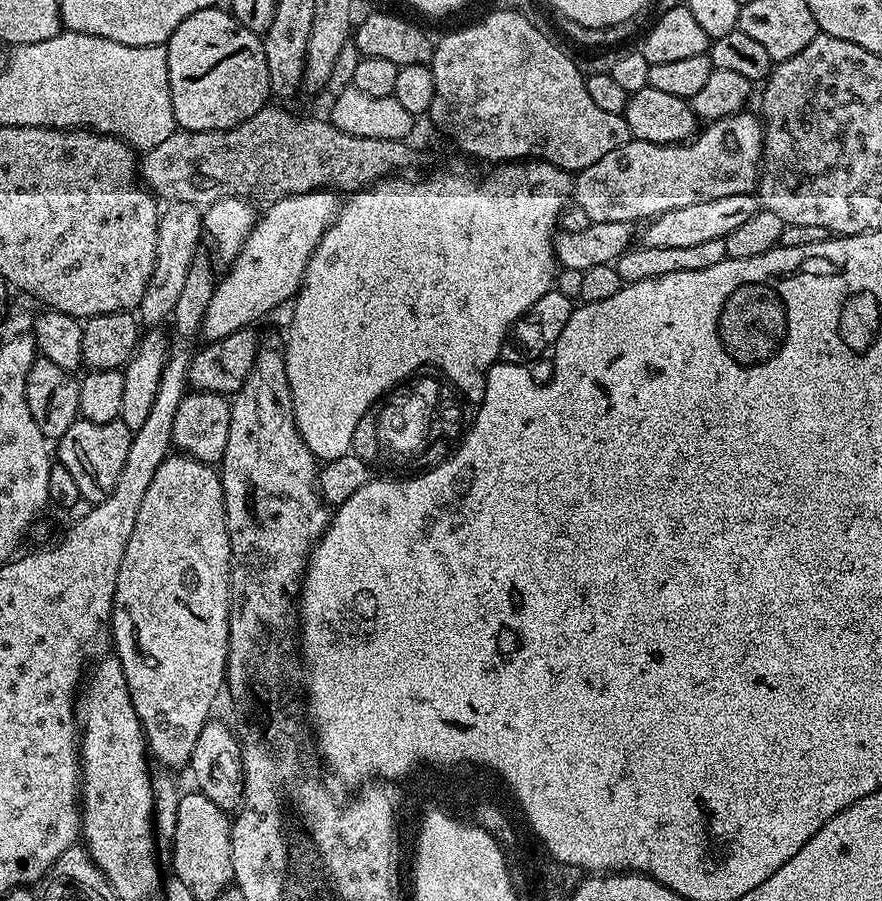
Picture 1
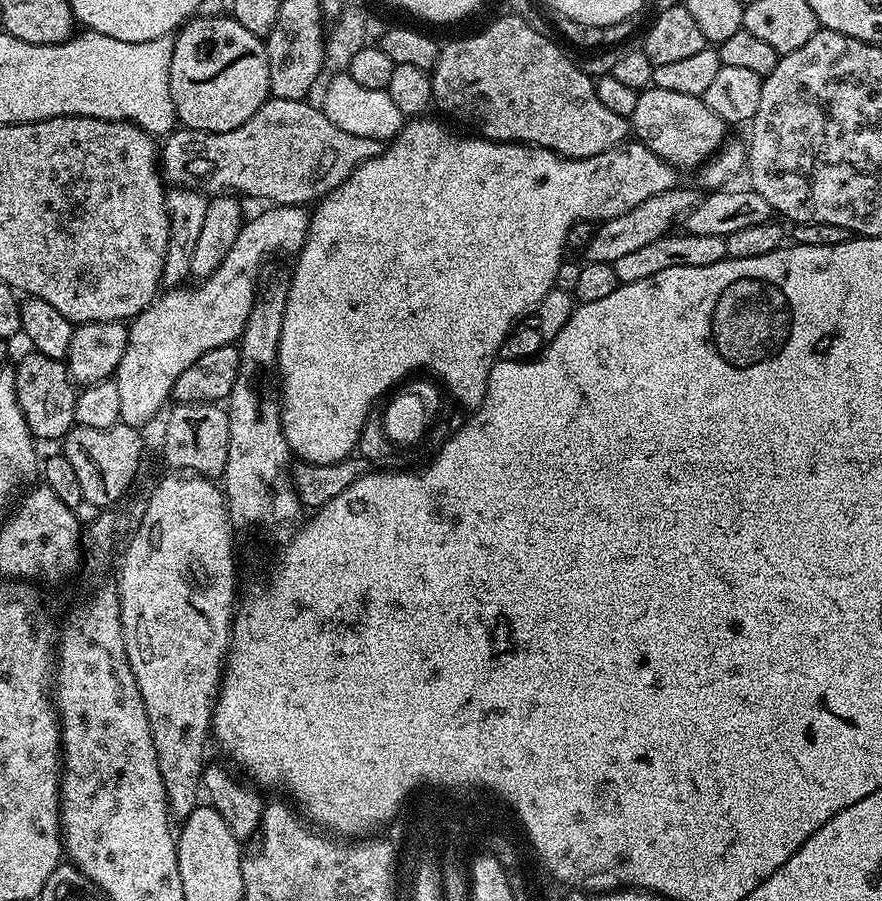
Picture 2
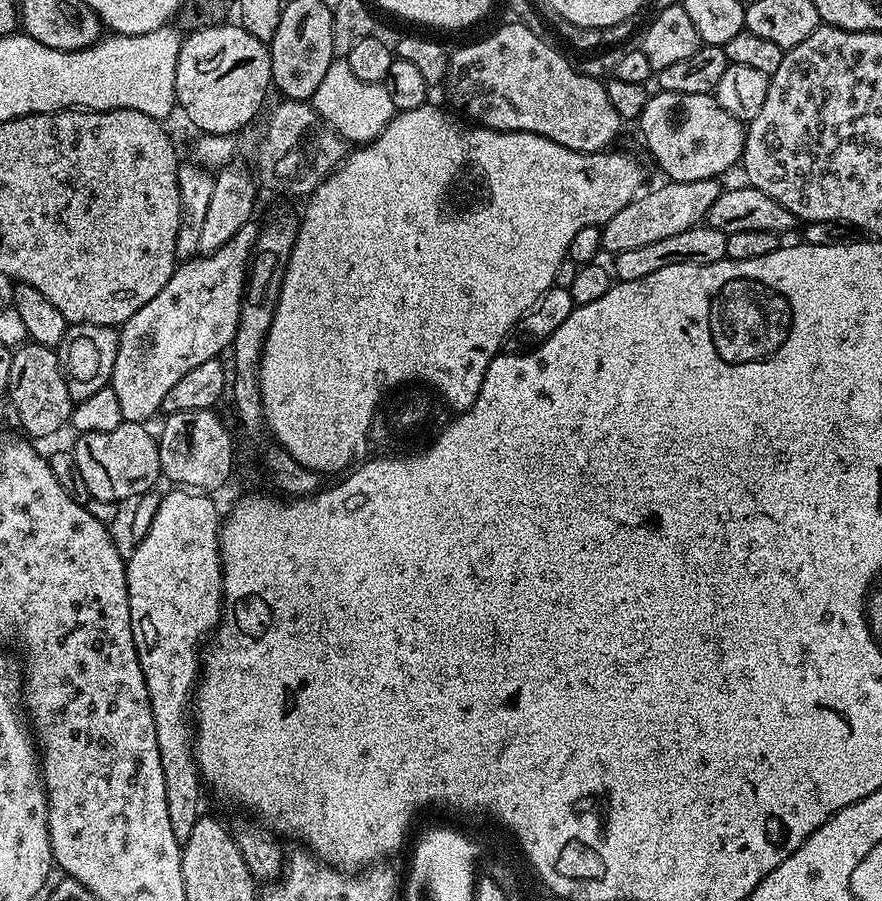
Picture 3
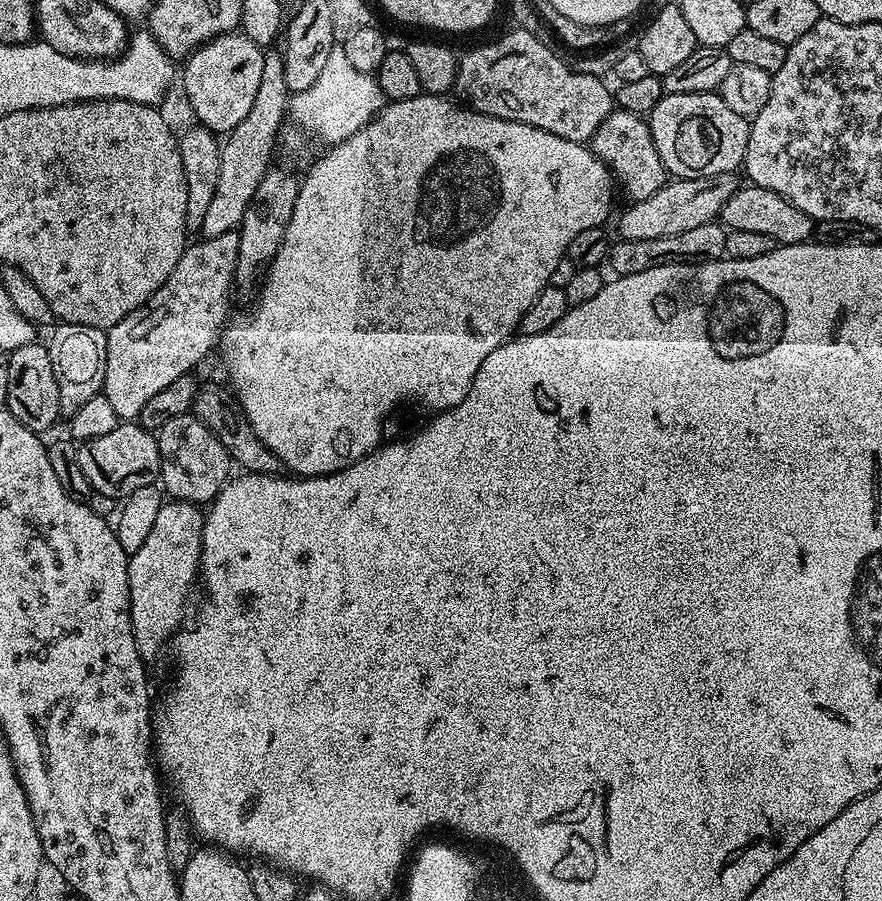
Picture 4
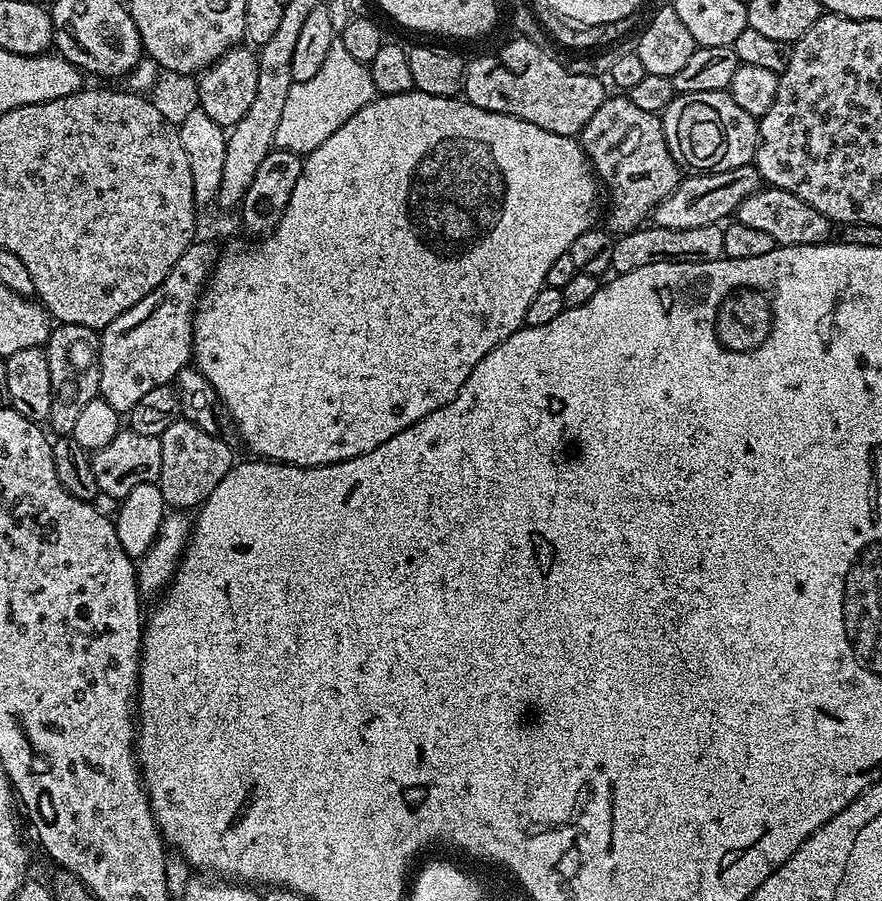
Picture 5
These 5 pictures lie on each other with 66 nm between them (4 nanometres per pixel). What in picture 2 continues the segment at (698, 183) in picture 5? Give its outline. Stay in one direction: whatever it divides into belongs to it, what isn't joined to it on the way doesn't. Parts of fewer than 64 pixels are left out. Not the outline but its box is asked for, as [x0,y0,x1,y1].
[587,186,698,265]

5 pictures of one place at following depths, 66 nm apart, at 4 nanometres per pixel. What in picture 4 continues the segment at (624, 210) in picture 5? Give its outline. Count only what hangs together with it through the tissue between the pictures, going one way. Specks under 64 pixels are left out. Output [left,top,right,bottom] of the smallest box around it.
[590,111,666,201]

